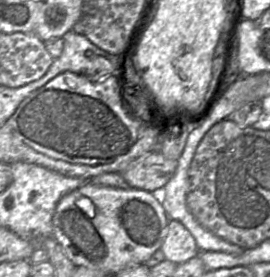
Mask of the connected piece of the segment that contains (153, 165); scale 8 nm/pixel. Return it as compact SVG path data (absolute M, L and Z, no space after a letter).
M151 151L132 161L120 175L129 187L154 192L168 183L177 165L178 161Z

